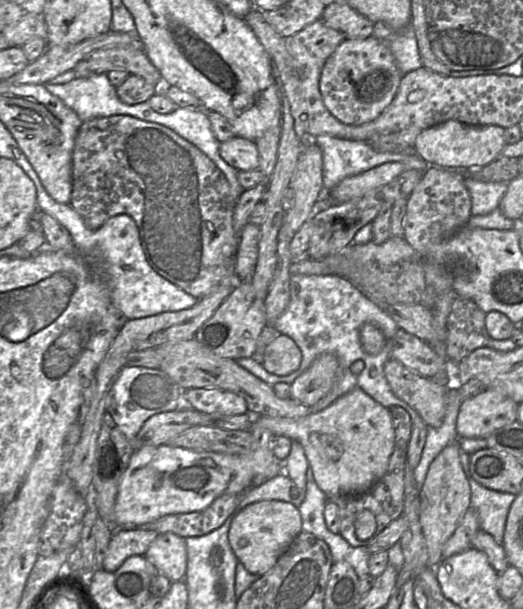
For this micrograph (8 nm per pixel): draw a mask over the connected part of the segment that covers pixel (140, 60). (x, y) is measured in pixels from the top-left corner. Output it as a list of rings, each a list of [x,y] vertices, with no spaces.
[[[134,48],[99,49],[86,56],[73,68],[77,78],[107,74],[113,70],[140,76],[158,90],[165,86],[159,71],[150,62],[145,51]]]

